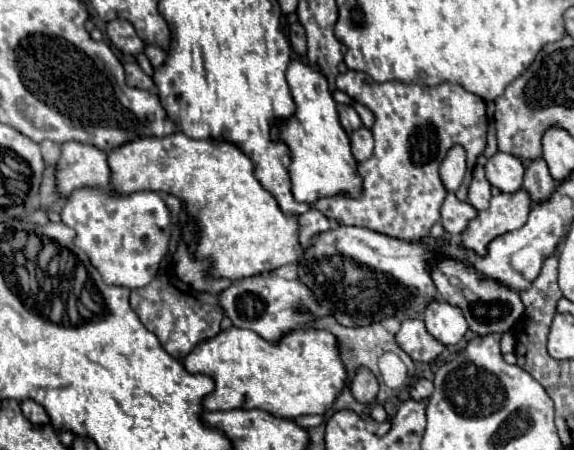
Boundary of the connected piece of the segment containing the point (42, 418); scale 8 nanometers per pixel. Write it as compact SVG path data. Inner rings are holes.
M23 400L21 402L21 410L27 416L27 420L31 420L33 424L49 424L49 414L35 400Z

